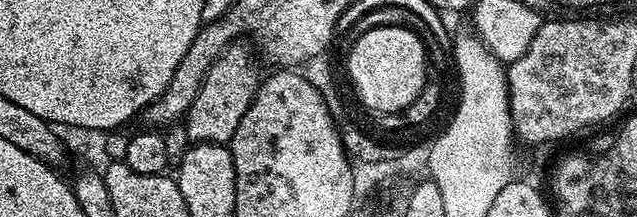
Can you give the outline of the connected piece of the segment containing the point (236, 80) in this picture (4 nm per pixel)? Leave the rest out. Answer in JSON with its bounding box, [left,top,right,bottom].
[182,43,262,145]

